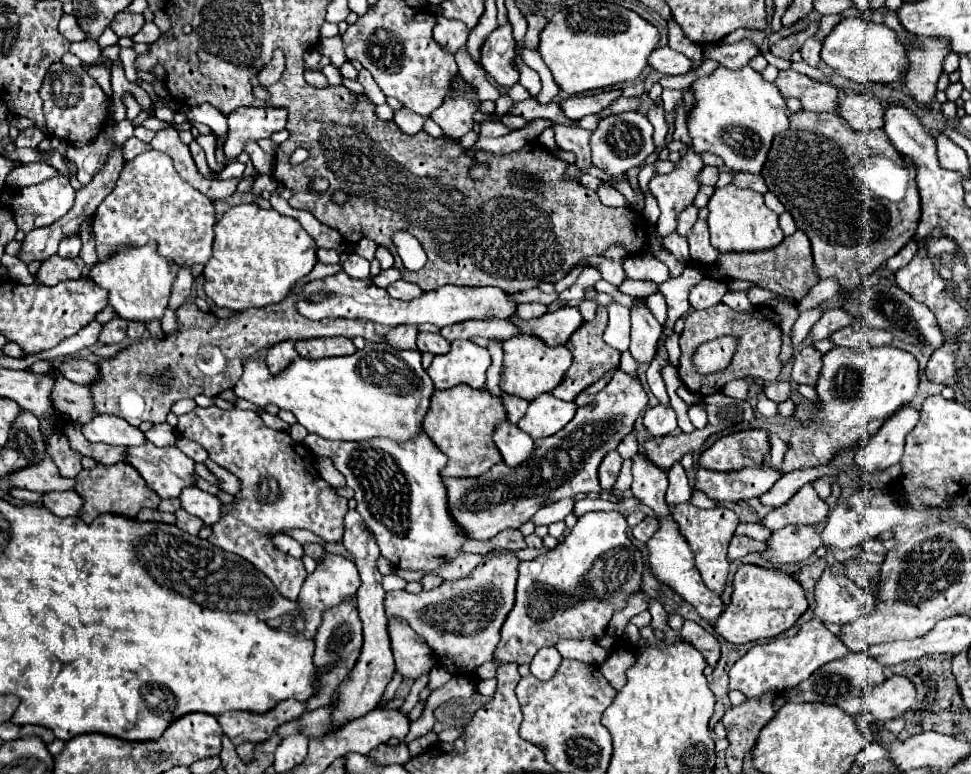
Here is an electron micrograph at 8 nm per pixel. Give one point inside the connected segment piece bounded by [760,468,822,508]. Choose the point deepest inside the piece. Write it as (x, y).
(784, 489)

